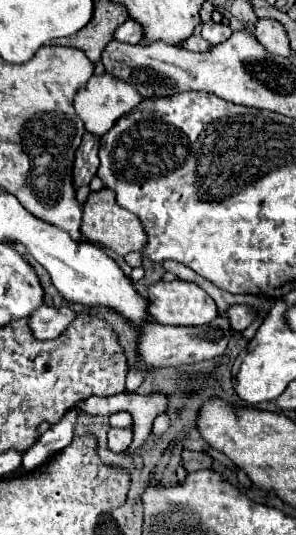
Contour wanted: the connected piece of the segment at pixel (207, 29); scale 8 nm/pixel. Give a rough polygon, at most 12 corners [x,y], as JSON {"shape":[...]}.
{"shape":[[209,20],[201,26],[201,36],[215,46],[231,36],[227,24]]}

